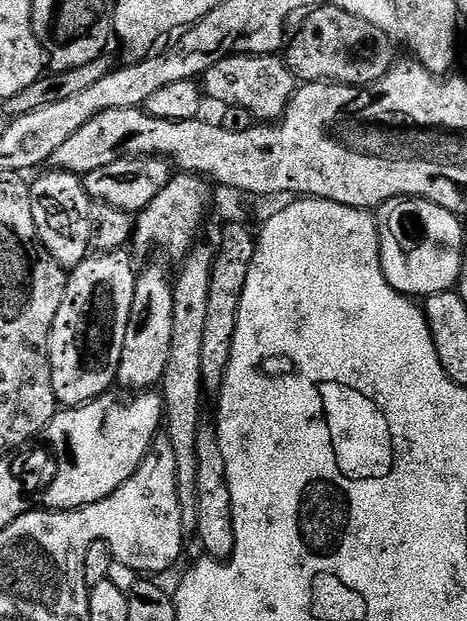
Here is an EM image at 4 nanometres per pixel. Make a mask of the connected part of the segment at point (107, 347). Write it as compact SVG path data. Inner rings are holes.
M127 253L90 255L68 274L63 303L49 336L51 383L55 383L58 406L86 405L114 388L137 286L138 270Z

